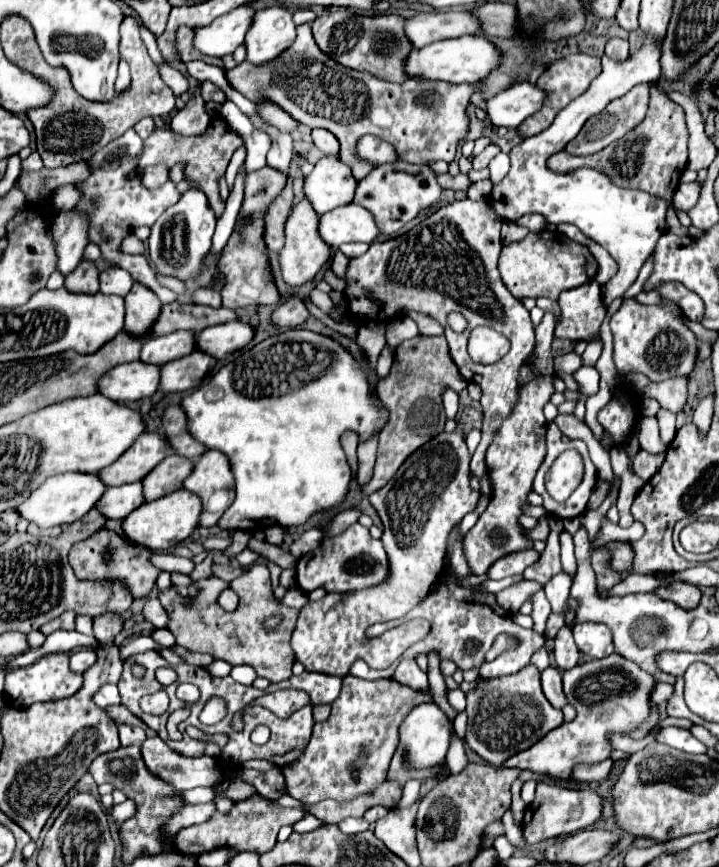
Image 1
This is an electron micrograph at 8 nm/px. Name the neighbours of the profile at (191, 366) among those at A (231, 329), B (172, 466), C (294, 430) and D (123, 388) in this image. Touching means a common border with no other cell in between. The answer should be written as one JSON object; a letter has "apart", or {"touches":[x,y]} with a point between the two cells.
{"A":{"touches":[208,353]},"B":"apart","C":{"touches":[199,386]},"D":{"touches":[160,379]}}

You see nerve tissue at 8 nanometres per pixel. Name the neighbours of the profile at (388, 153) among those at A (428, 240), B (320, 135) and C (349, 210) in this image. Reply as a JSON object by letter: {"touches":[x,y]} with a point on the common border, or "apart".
{"A":"apart","B":"apart","C":"apart"}

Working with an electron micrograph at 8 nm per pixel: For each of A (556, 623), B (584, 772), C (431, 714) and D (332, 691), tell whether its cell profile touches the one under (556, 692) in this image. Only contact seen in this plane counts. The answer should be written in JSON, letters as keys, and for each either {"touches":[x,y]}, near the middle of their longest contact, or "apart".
{"A":"apart","B":"apart","C":"apart","D":"apart"}

